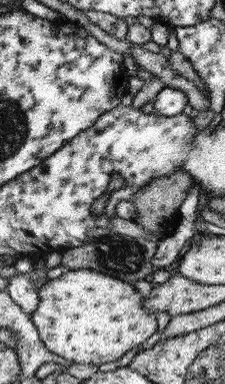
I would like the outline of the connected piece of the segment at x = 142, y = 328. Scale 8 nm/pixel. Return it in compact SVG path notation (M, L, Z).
M71 269L48 279L38 290L38 304L29 318L42 344L72 363L104 364L119 359L157 330L155 316L141 307L143 296L117 278L90 269Z

